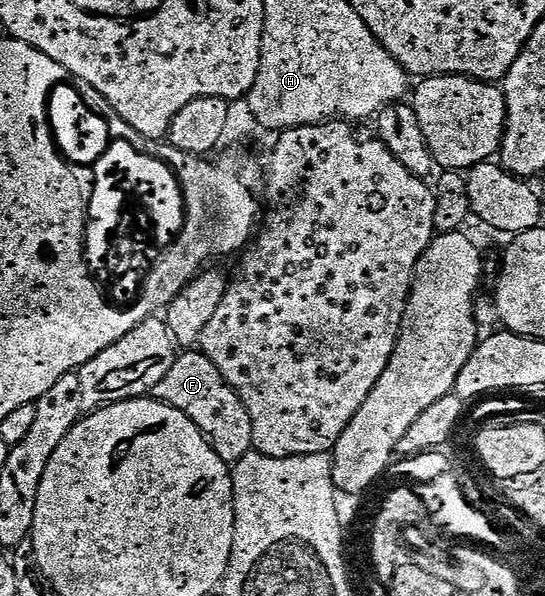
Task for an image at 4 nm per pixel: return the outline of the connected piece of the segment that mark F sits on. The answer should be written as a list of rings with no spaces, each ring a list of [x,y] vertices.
[[[202,350],[180,351],[173,366],[169,366],[165,378],[153,386],[150,395],[188,416],[201,430],[209,446],[213,446],[217,458],[229,466],[235,465],[238,460],[245,458],[247,452],[252,451],[253,426],[249,422],[249,414],[233,386],[225,382],[221,370],[213,366],[213,362]]]

